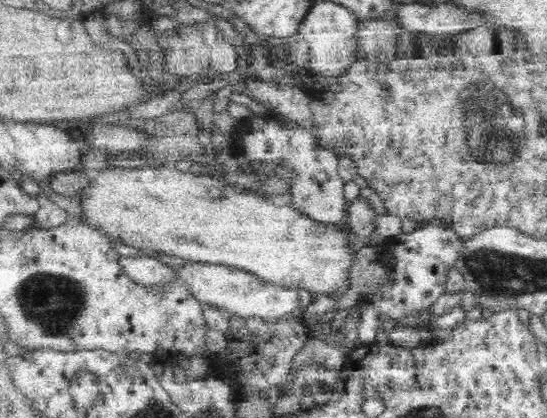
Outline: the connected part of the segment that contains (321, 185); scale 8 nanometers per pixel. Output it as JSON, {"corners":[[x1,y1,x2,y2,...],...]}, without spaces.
{"corners":[[273,114,268,118,261,117,253,118,253,120,249,120,249,122,243,122,243,126,239,126,239,128,245,128,245,136,241,138,241,140,245,140,245,146,239,146,237,143,237,147,249,157,249,159,257,159,261,161,275,161,278,163,279,161,291,161,291,165,293,165,293,169,297,171,297,178,293,180,293,184,291,184,291,191,293,191,293,196,291,196,291,204,301,213,305,213,305,215,311,217,311,219,315,219,317,221,323,221,325,223,335,223,335,224,344,224,344,219,347,217,347,208,351,202,347,202,345,200,345,182,343,182,343,178,339,176,339,159,340,156,332,150,322,148,311,148,311,144,309,144,309,131,303,130,303,127,297,128,297,126,293,126,293,124,283,124,282,117,274,117]]}

